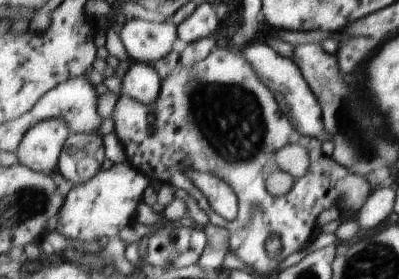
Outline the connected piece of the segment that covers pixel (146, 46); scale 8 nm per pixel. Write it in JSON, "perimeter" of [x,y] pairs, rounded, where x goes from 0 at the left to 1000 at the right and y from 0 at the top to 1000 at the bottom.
{"perimeter":[[[323,68],[308,82],[298,136],[328,222],[388,229],[431,176],[454,168],[446,97],[426,79]]]}

